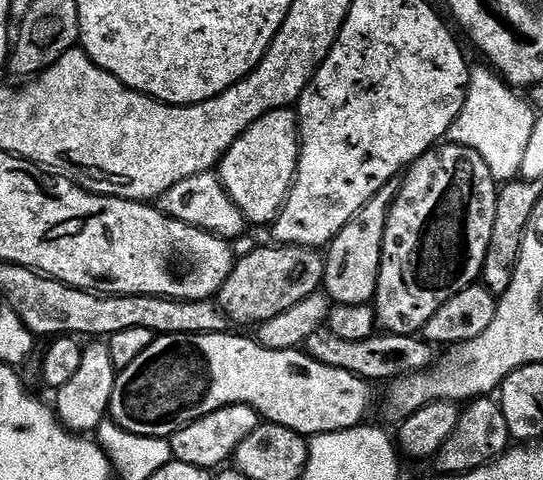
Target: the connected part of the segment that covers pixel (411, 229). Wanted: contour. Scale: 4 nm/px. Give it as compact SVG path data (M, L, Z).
M439 142L428 148L423 155L417 157L410 164L402 180L403 189L396 196L393 196L389 204L387 225L383 231L383 253L379 267L379 281L377 282L373 304L377 309L378 327L384 333L409 336L423 330L429 320L433 318L433 314L438 312L439 306L455 295L458 290L474 285L482 277L485 254L489 254L489 242L493 238L493 218L497 210L497 182L491 176L489 166L485 166L485 158L481 158L481 154L477 154L477 150L450 142Z

